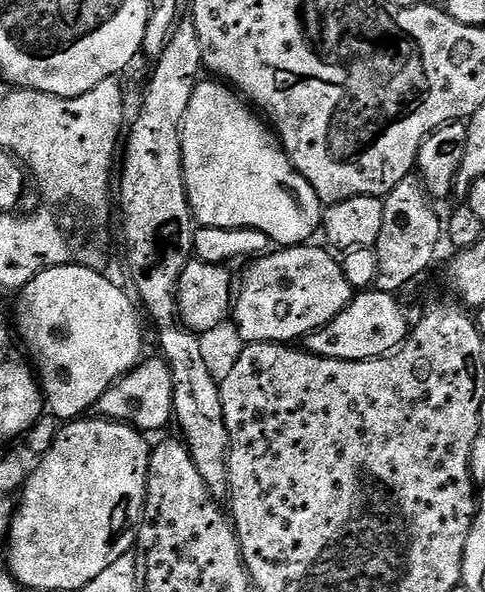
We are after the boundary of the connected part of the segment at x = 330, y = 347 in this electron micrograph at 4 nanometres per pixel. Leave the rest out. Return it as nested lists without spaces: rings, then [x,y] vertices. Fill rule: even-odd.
[[[374,288],[364,289],[352,297],[352,301],[319,330],[308,334],[306,349],[317,356],[333,360],[373,360],[393,354],[410,334],[411,324],[396,295]]]

